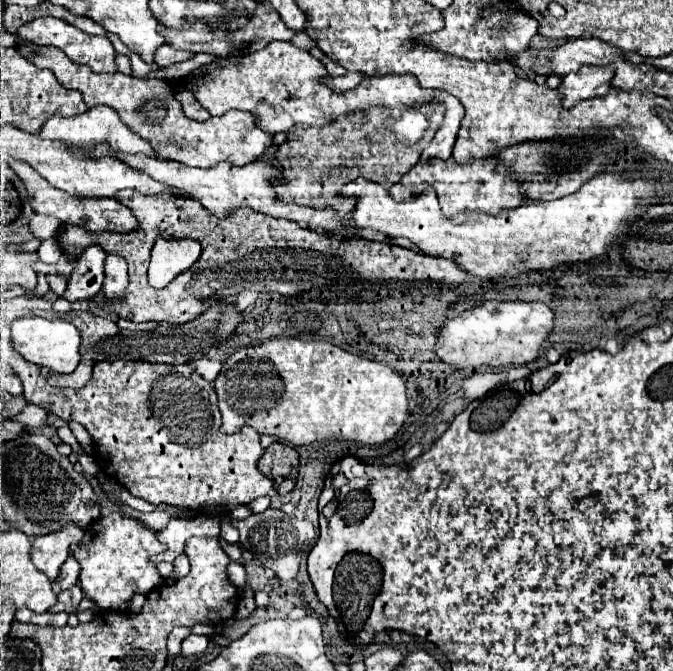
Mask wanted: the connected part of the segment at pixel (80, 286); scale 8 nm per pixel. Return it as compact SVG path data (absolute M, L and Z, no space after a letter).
M88 247L80 255L62 299L68 299L70 303L78 299L92 299L100 291L105 277L105 256L101 247Z

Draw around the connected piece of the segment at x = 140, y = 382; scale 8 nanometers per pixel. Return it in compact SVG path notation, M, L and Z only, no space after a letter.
M10 351L6 361L10 363L12 371L22 379L22 385L24 385L24 397L28 403L34 403L54 415L58 415L60 419L66 419L66 421L78 421L80 425L86 427L86 431L94 437L96 441L96 463L100 467L102 473L106 473L106 477L118 481L120 485L124 485L134 497L140 497L152 505L160 505L160 503L166 503L166 505L176 505L176 507L184 507L184 509L190 509L198 515L208 515L208 517L226 517L232 513L232 509L236 509L236 505L244 505L244 503L250 503L254 501L256 497L262 497L262 495L270 495L272 493L272 481L268 477L264 477L256 463L258 459L262 457L264 449L260 445L260 435L248 427L248 429L242 429L240 433L234 433L234 435L226 435L226 433L220 433L220 423L222 423L222 417L220 417L220 411L218 411L218 401L216 401L216 391L214 387L202 379L192 365L162 365L162 363L148 363L148 361L100 361L94 365L94 375L92 379L82 387L82 389L60 389L60 387L52 387L46 379L46 375L40 373L40 367L24 361L16 351Z

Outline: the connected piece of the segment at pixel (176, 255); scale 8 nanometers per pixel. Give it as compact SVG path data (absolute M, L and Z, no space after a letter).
M158 237L152 249L148 281L152 287L166 287L176 275L188 271L200 257L200 243L192 239L164 239Z

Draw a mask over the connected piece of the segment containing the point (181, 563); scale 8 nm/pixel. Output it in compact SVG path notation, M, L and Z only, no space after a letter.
M182 553L182 555L174 561L174 571L170 573L170 577L172 577L172 579L182 579L182 577L186 577L186 575L188 575L188 571L190 571L188 557Z

